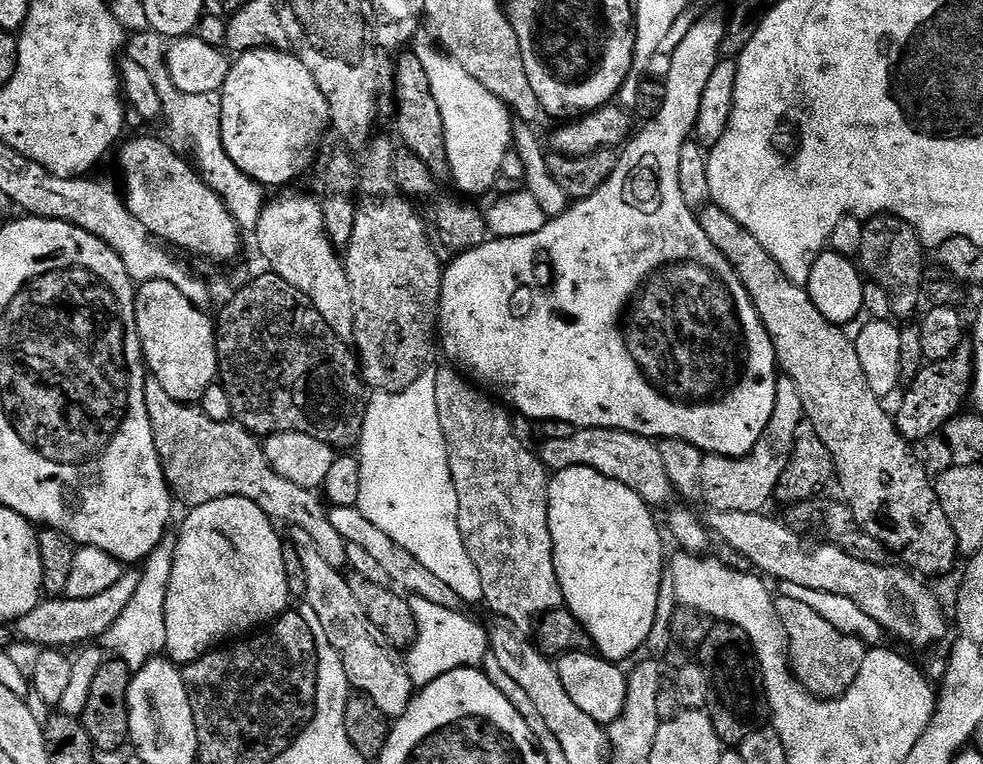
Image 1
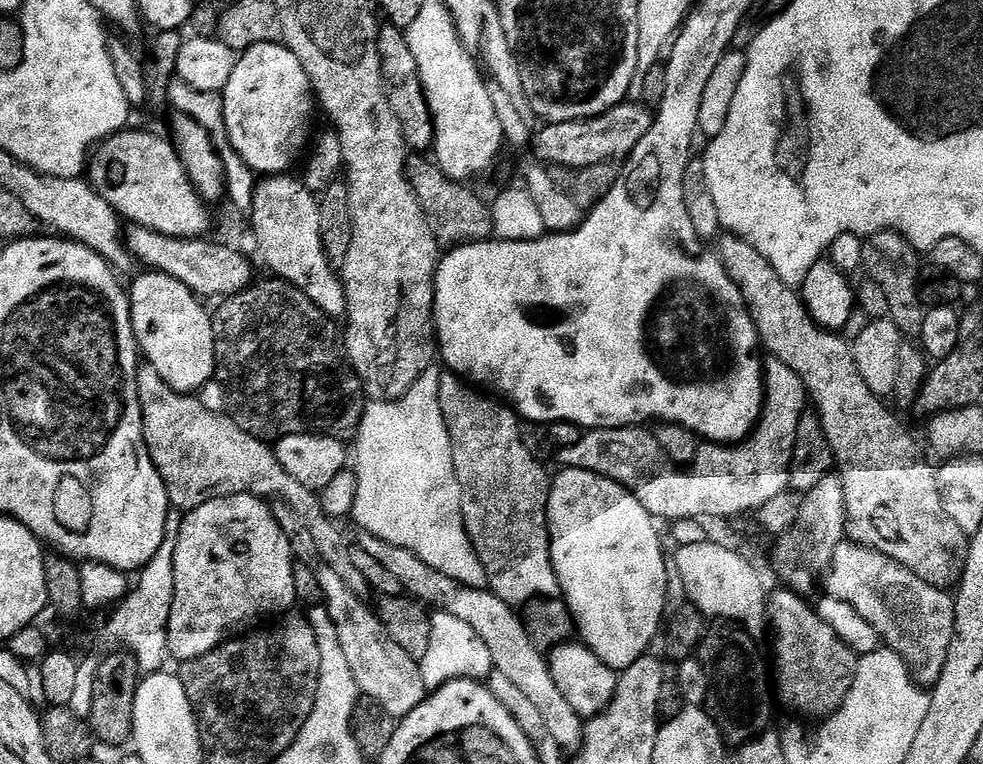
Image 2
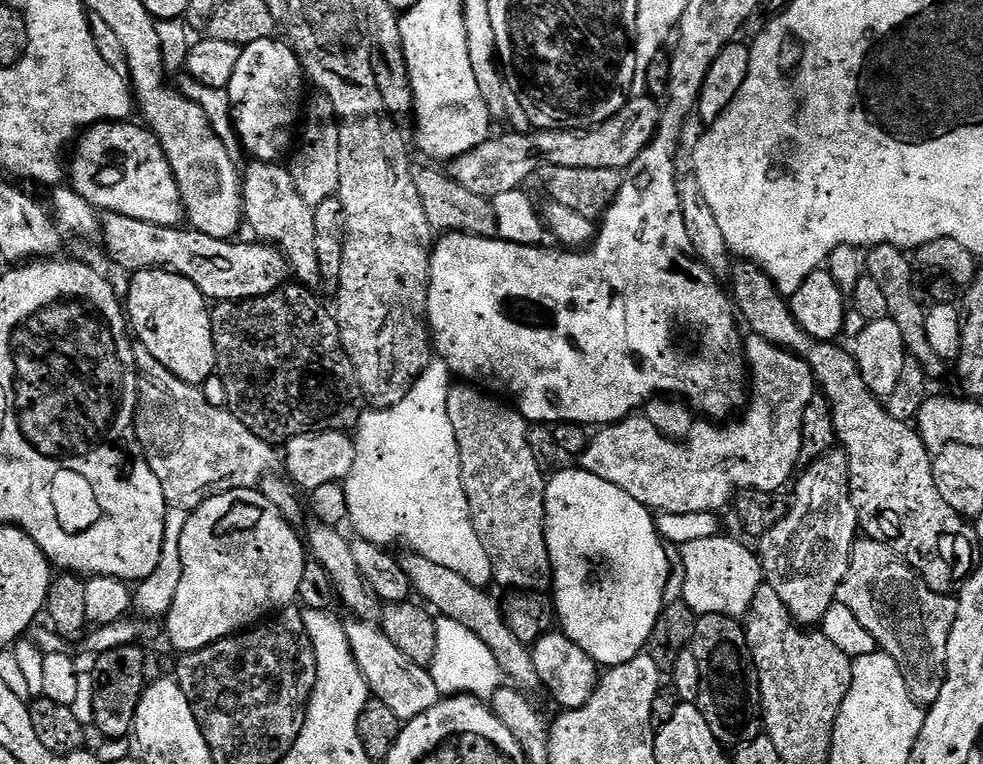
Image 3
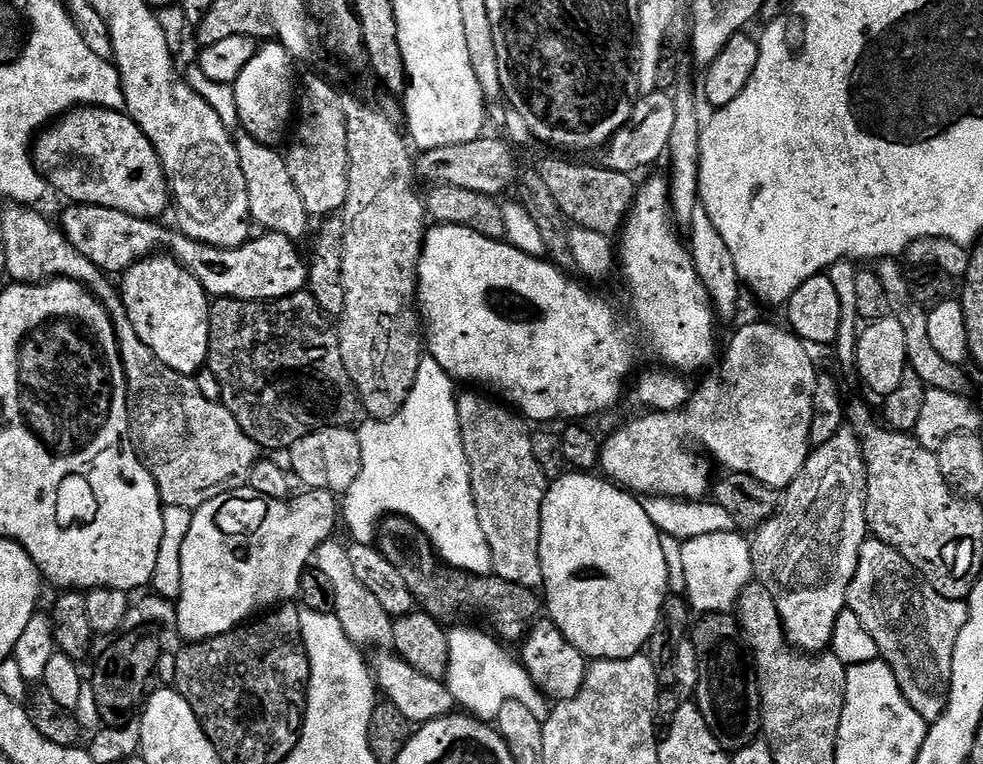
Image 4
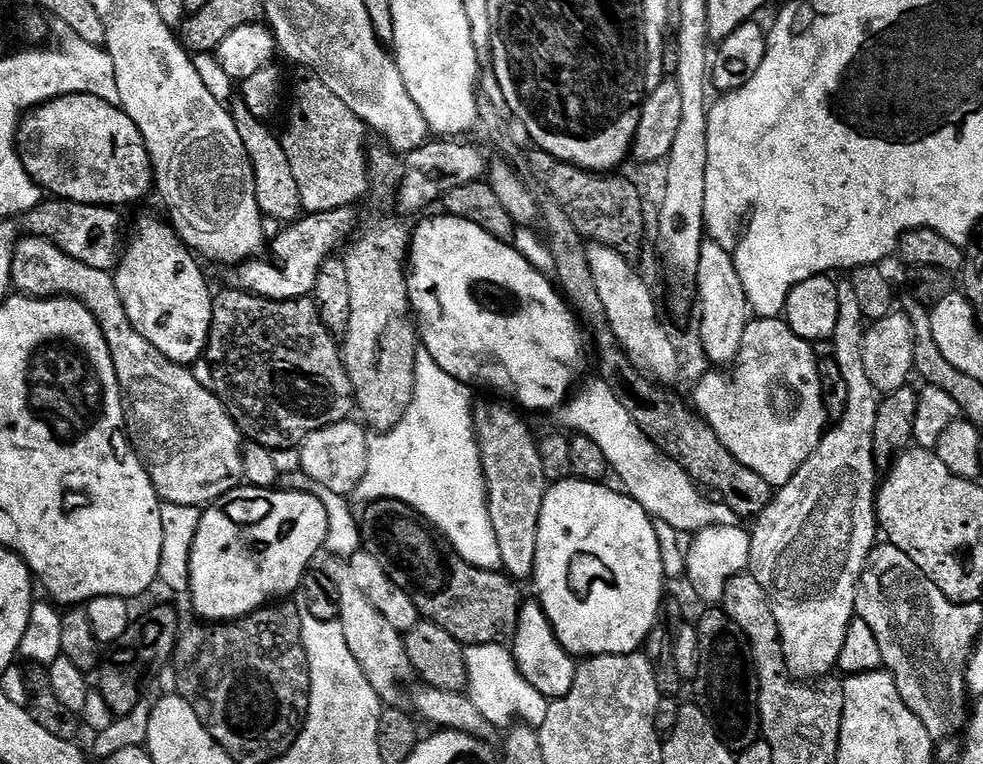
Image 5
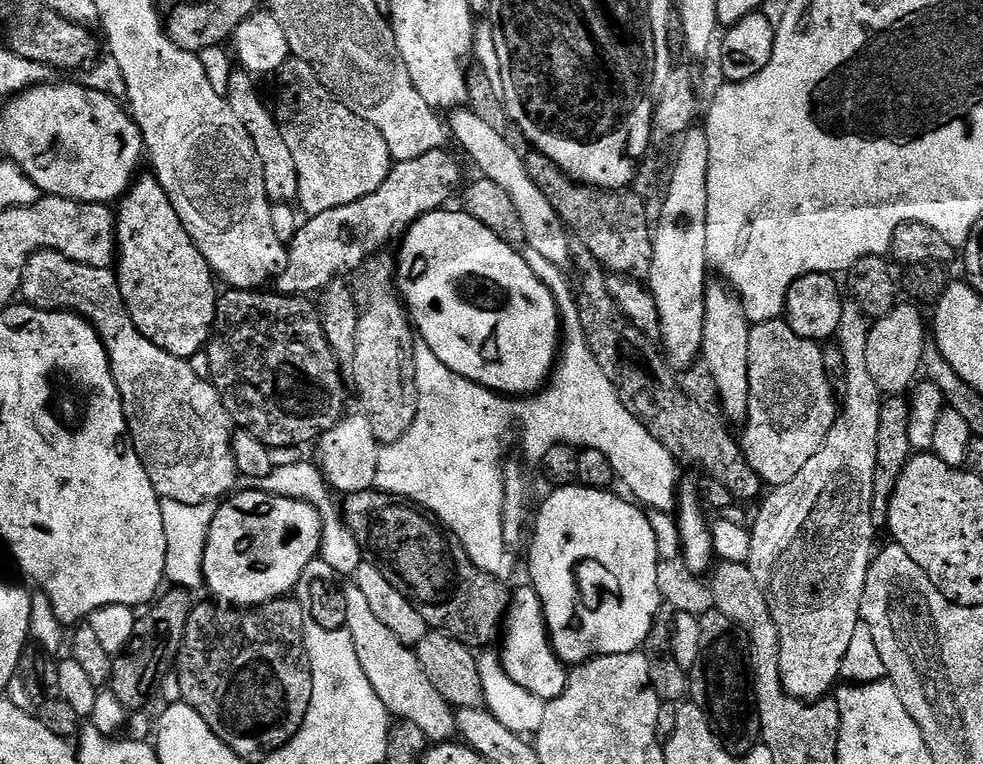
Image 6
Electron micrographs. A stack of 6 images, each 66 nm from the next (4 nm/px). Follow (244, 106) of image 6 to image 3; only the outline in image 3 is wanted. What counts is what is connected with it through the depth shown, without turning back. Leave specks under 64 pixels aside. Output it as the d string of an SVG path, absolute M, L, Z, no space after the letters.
M253 159L252 165L242 172L242 183L244 185L244 219L247 227L252 227L257 232L261 241L267 242L280 249L287 258L295 279L301 285L313 286L321 283L320 266L318 264L318 250L314 248L314 208L303 200L302 194L298 192L294 178L289 169L280 162L269 162L266 160Z

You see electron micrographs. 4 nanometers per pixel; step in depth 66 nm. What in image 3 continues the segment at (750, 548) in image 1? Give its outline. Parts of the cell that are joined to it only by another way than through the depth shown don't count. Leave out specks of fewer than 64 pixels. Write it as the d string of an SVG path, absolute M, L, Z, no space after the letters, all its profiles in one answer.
M860 538L852 547L850 566L846 570L846 578L840 584L838 600L854 610L858 622L870 630L876 639L877 649L890 654L890 658L898 662L898 670L902 670L902 678L906 678L906 690L910 690L913 698L921 706L938 702L938 694L942 694L942 686L946 682L946 646L950 646L950 630L958 614L957 597L935 592L889 544Z

